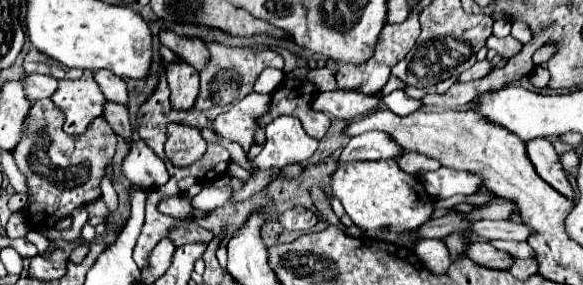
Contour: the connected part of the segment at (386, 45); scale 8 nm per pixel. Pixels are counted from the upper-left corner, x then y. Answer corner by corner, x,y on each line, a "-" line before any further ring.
409,16
405,22
401,22
399,26
385,26
381,30
381,36
375,44
375,50
371,54
371,58
363,64
339,64
339,70
337,70
337,86
339,88
357,88
361,90
363,94
377,94
381,92
381,88
387,84
389,76
391,76
391,68
401,62
405,58
405,54
413,48
415,40
419,38
419,20
417,16

